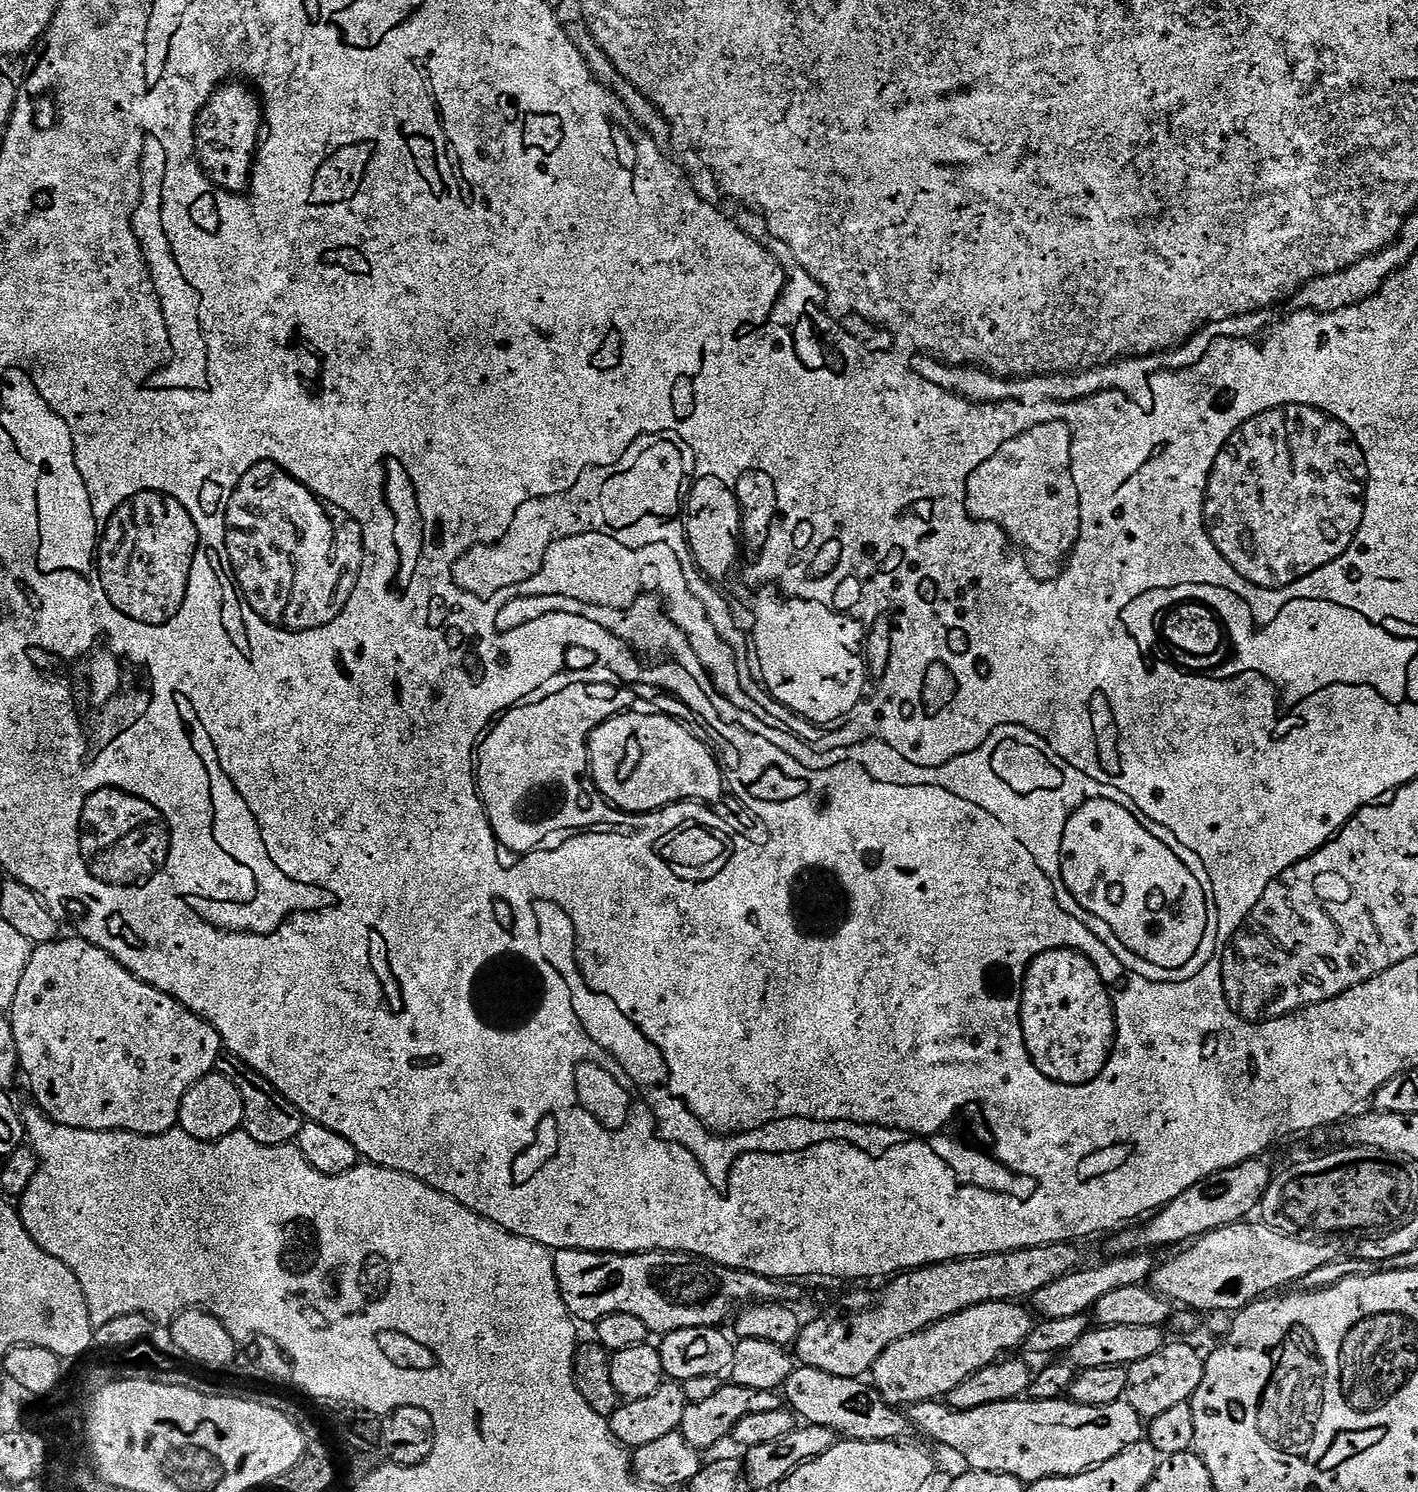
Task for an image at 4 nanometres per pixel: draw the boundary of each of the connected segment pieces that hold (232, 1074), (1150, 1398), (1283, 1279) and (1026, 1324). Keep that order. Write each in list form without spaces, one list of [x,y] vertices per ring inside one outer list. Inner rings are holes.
[[[221,1051],[220,1057],[216,1060],[215,1071],[221,1072],[234,1086],[238,1086],[238,1094],[242,1094],[242,1106],[244,1107],[244,1122],[242,1130],[254,1138],[254,1142],[262,1142],[266,1146],[278,1146],[279,1144],[290,1144],[295,1141],[296,1135],[302,1130],[305,1124],[303,1114],[290,1102],[279,1090],[258,1070],[254,1070],[242,1058],[238,1058],[232,1052]]]
[[[1188,1342],[1180,1343],[1184,1344],[1165,1343],[1158,1354],[1150,1354],[1150,1358],[1142,1358],[1142,1362],[1134,1362],[1127,1367],[1124,1400],[1145,1421],[1158,1418],[1158,1414],[1178,1406],[1178,1402],[1191,1401],[1198,1386],[1202,1386],[1205,1357],[1202,1352],[1200,1356],[1199,1350],[1191,1348]]]
[[[1263,1222],[1226,1224],[1215,1228],[1187,1247],[1168,1264],[1155,1269],[1150,1284],[1173,1305],[1183,1306],[1197,1313],[1229,1312],[1235,1314],[1252,1303],[1269,1295],[1268,1284],[1284,1290],[1287,1284],[1295,1285],[1306,1274],[1326,1266],[1326,1262],[1341,1259],[1342,1252],[1336,1242],[1321,1242],[1316,1238],[1287,1236],[1269,1228]]]
[[[1002,1300],[975,1304],[894,1342],[894,1346],[885,1350],[872,1368],[871,1383],[887,1404],[897,1406],[911,1406],[947,1397],[958,1382],[966,1382],[970,1374],[997,1363],[1005,1354],[1011,1353],[1008,1352],[1011,1348],[1019,1349],[1023,1345],[1034,1327],[1033,1313],[1024,1306],[1020,1302]]]

